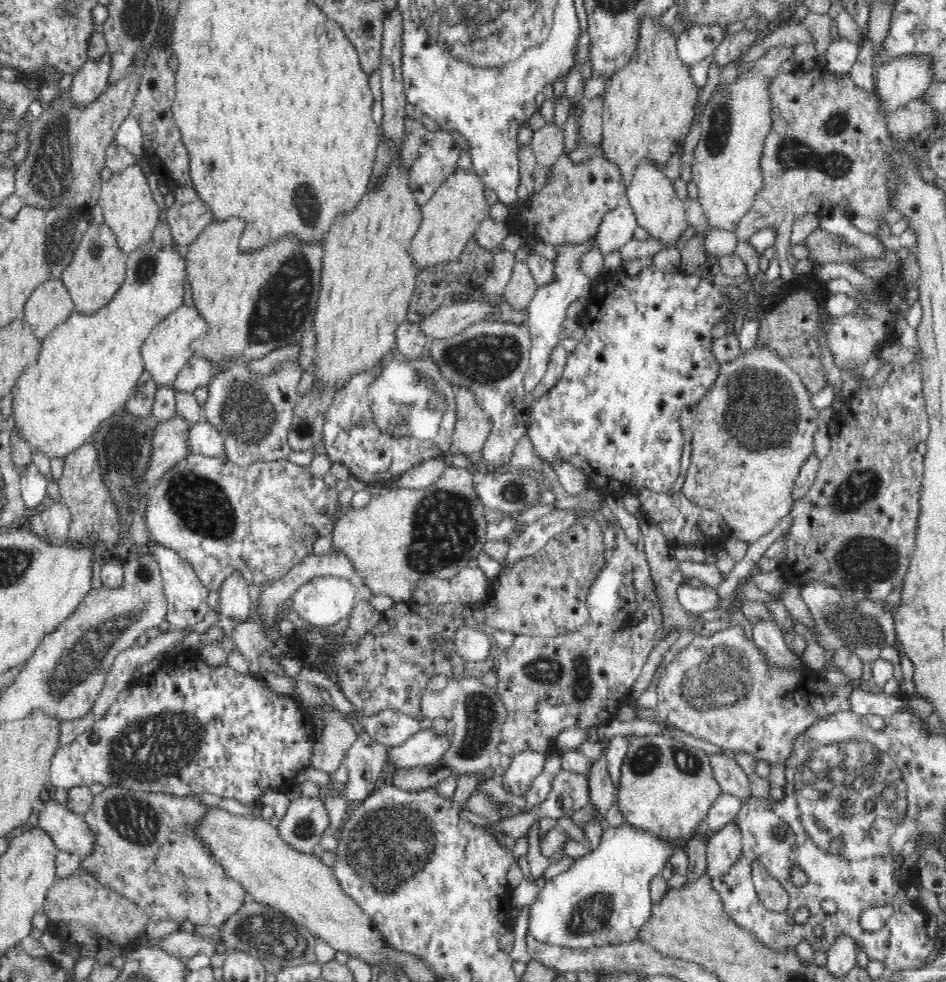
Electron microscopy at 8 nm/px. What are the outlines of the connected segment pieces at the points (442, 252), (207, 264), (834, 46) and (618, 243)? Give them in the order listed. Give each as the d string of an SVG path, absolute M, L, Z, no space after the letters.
M456 167L430 200L421 206L422 222L416 236L410 242L412 259L419 269L444 261L460 258L466 242L474 237L477 226L489 218L488 200L484 190L484 179L472 168Z
M229 216L222 222L213 218L196 240L184 249L194 304L208 321L208 330L198 342L197 350L206 360L211 358L211 361L216 361L230 355L238 355L249 361L262 360L276 349L300 343L313 330L321 286L323 241L306 242L296 234L286 234L272 244L245 251L239 246L244 228L246 219L242 217Z
M844 37L836 38L830 42L830 47L822 58L829 74L840 80L847 76L856 64L859 58L859 44Z
M616 205L602 217L596 232L597 248L605 255L618 251L623 244L630 242L638 226L638 219L632 205Z

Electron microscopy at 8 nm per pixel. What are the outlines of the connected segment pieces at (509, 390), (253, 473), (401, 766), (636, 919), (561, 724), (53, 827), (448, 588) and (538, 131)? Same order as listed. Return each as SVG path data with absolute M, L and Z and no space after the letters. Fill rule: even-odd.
M482 320L446 340L434 340L427 350L454 386L470 388L480 407L489 414L492 430L480 447L486 469L506 469L520 440L520 414L526 412L523 380L529 368L532 337L527 324Z
M190 455L181 459L180 462L176 462L146 494L148 496L148 502L146 502L146 527L154 542L160 542L165 546L174 548L180 553L180 557L186 559L194 567L196 574L206 585L209 592L218 592L222 581L236 569L240 569L244 573L248 584L260 585L264 581L274 582L274 580L286 574L294 566L294 563L300 562L304 555L312 553L313 545L318 538L332 536L333 534L334 520L336 520L336 512L338 512L339 491L336 487L329 487L322 478L313 478L309 471L306 466L298 466L288 461L272 461L270 463L259 461L252 465L241 467L231 462L225 455L216 456L216 458Z
M432 728L417 730L410 738L407 738L402 744L389 746L386 749L385 771L388 774L388 766L392 764L394 771L396 770L416 770L416 768L424 768L427 765L435 763L449 749L448 738L436 734Z
M720 793L712 806L688 837L668 841L624 820L619 827L605 826L600 836L598 848L575 858L566 872L551 879L543 888L536 901L530 906L530 932L538 942L564 948L596 948L611 945L624 945L640 941L644 928L651 922L653 902L650 899L650 880L662 874L674 852L688 849L696 840L710 841L714 834L732 824L737 819L743 799L732 794Z
M599 518L603 525L606 564L587 592L589 620L563 636L535 637L516 635L498 658L497 689L508 707L508 718L503 726L500 754L516 756L532 750L547 756L558 753L556 740L566 728L592 730L615 720L618 709L625 703L629 686L640 677L648 654L659 635L660 603L657 600L645 552L626 536L621 526Z
M44 799L43 804L38 823L51 834L59 851L77 854L82 859L94 854L96 837L85 821L85 815L72 811L55 799Z
M464 567L450 579L432 580L424 586L434 602L442 604L474 604L483 602L493 580L480 567Z
M535 123L531 145L538 164L550 168L564 152L566 140L562 132L562 129L552 124L543 126Z

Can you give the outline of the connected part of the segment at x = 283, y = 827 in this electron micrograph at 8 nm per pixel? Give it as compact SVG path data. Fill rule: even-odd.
M301 796L296 800L291 800L280 820L282 824L277 826L278 836L300 854L312 854L312 848L320 842L323 832L330 824L325 801L319 796Z

